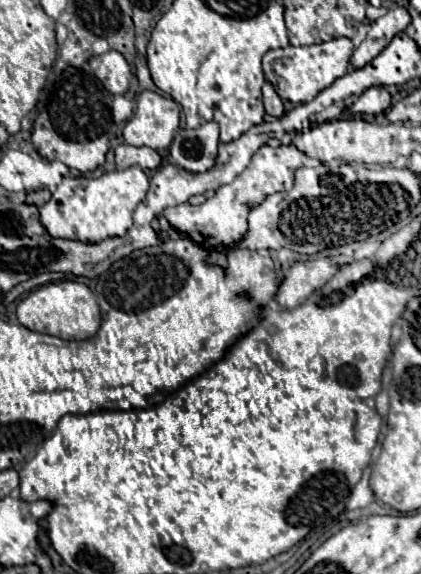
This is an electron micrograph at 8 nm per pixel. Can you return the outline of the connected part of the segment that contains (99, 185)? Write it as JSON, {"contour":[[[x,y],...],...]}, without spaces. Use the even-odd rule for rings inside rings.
{"contour":[[[140,167],[104,173],[96,179],[68,177],[64,179],[50,201],[40,207],[40,223],[52,237],[76,239],[82,243],[100,243],[108,237],[124,237],[132,227],[132,213],[148,193],[148,177]]]}

